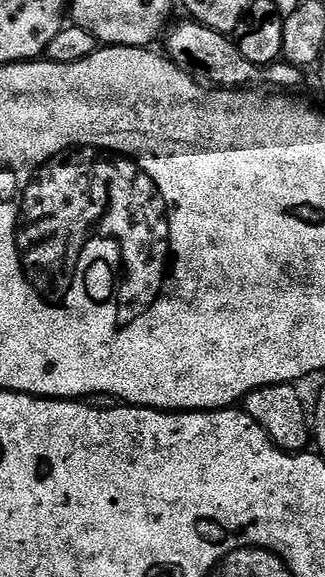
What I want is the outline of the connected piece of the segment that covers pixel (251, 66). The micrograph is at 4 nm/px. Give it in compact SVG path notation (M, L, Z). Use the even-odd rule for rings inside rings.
M198 22L186 23L177 25L175 29L172 27L166 33L165 55L180 70L189 73L204 86L210 86L215 90L247 90L252 86L259 86L255 84L264 80L271 90L295 90L291 88L297 87L303 80L304 73L294 68L292 64L276 62L262 68L242 56L230 35L206 28L204 24Z

